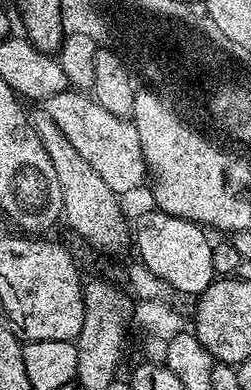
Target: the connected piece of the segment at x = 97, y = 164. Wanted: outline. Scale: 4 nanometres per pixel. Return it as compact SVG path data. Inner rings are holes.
M67 90L47 97L44 111L48 118L52 118L52 122L56 122L56 126L60 126L60 134L72 142L80 158L84 158L84 162L88 162L88 166L92 166L92 170L96 170L96 174L108 182L113 192L134 192L145 180L147 183L146 159L133 119L104 110L104 106L100 106L93 95L77 90Z

